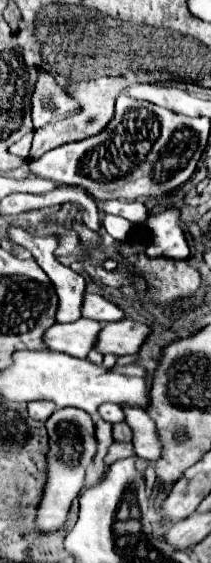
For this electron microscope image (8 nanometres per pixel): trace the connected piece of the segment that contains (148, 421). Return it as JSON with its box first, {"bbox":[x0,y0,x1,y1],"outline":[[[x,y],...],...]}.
{"bbox":[123,407,161,461],"outline":[[[123,407],[123,413],[125,413],[125,423],[133,431],[135,453],[139,457],[145,457],[151,461],[159,459],[161,457],[161,445],[157,441],[153,419],[141,407],[137,407],[137,409],[135,407]]]}

